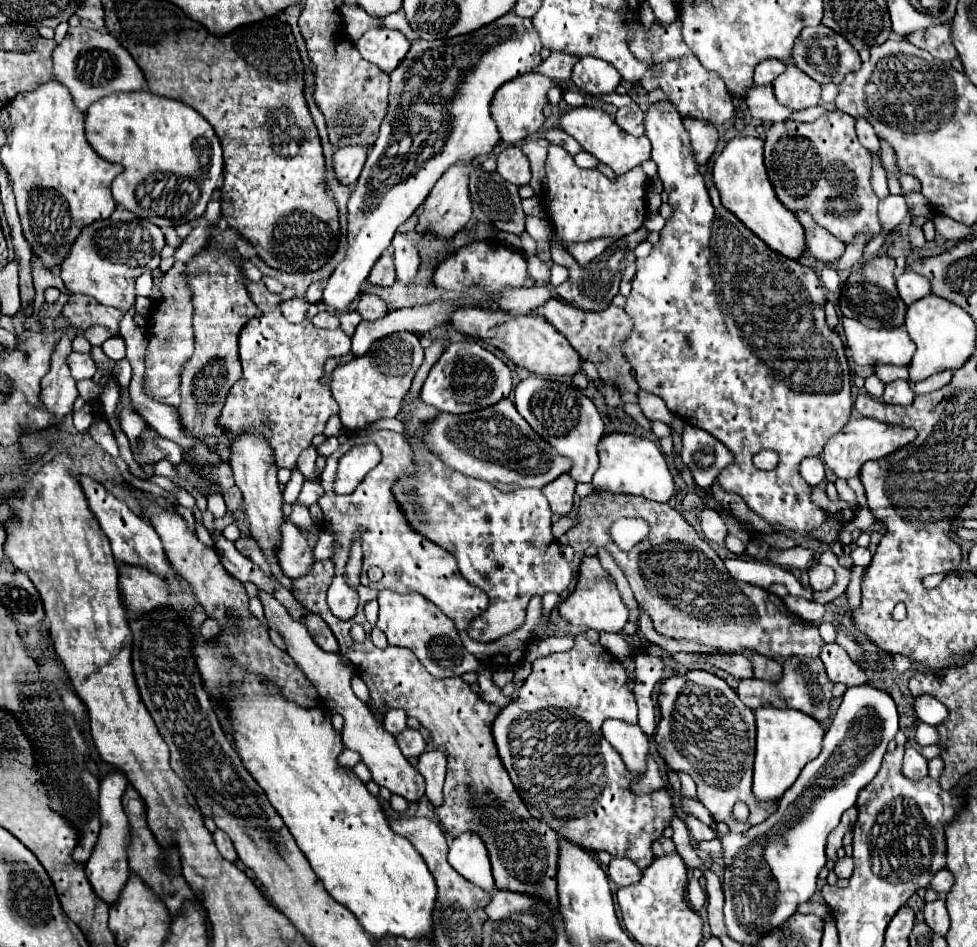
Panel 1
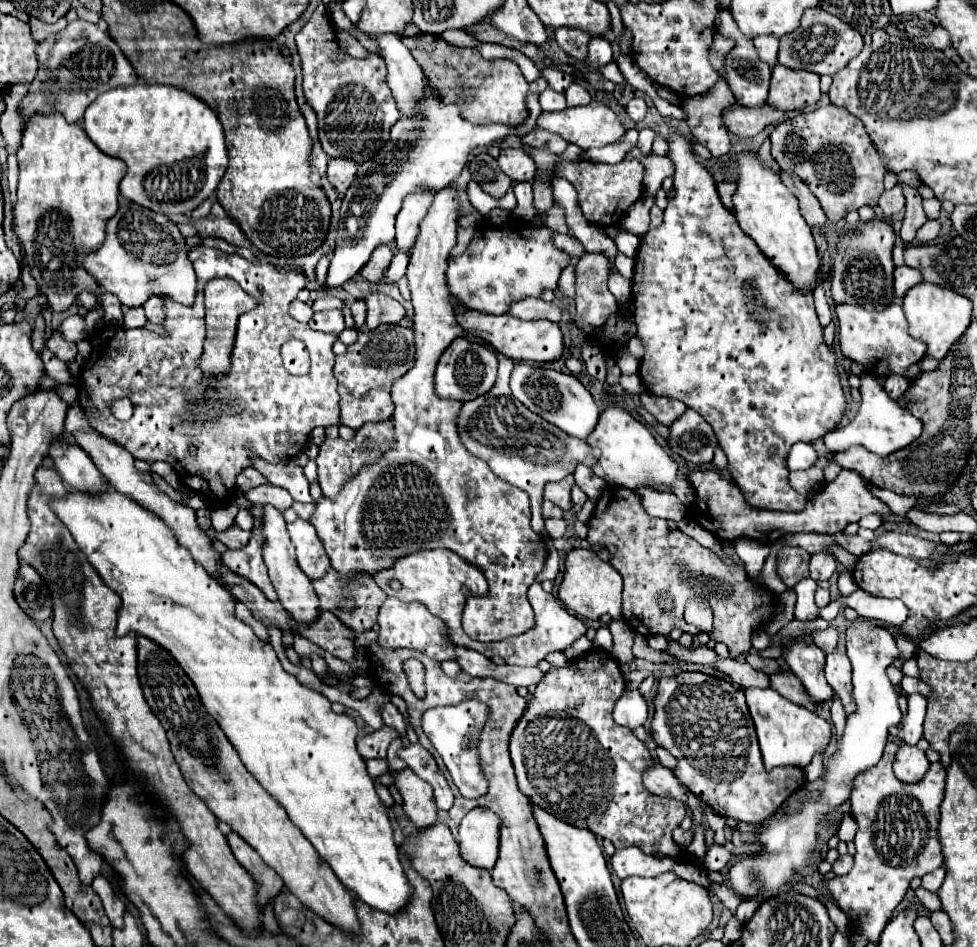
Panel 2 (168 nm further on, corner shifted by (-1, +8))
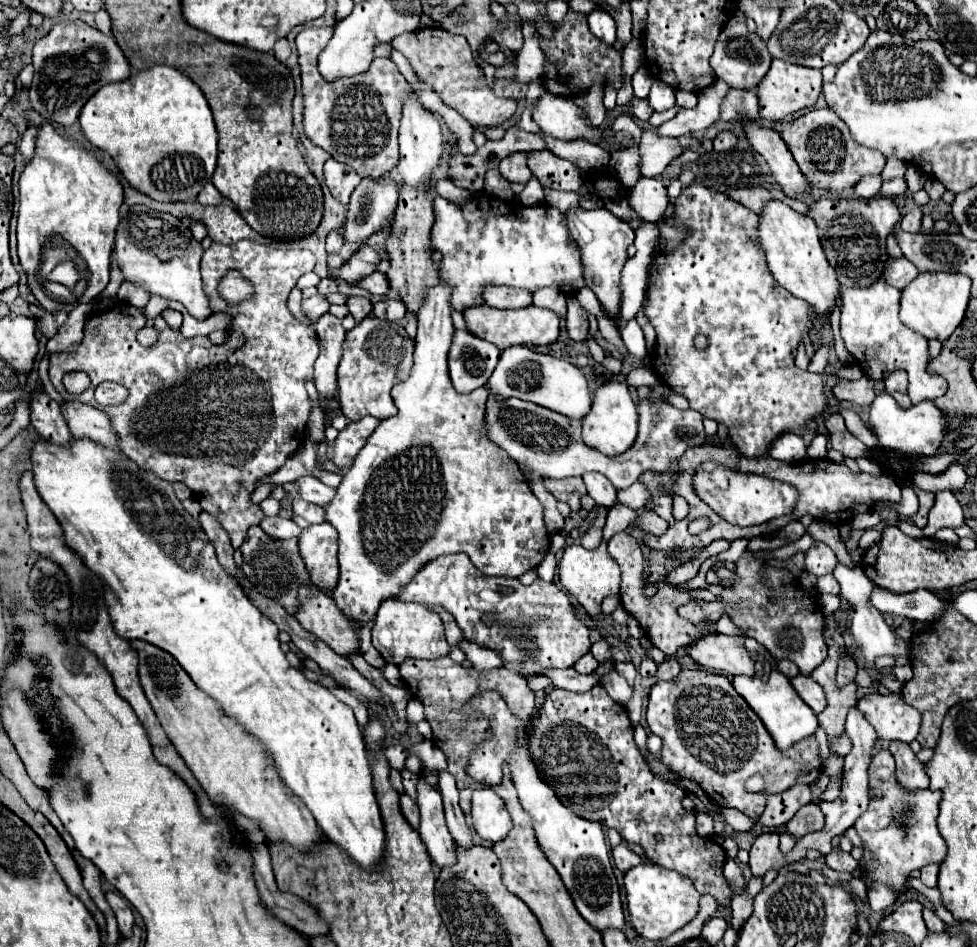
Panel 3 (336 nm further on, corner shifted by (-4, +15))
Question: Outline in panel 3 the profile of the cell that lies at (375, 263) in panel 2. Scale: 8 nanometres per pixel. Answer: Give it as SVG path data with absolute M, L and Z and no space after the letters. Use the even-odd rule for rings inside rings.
M362 244L362 248L358 248L358 252L354 252L350 256L350 260L346 260L338 270L334 270L334 278L340 278L340 280L346 280L346 282L354 282L354 280L360 280L362 276L368 276L370 272L374 272L378 268L378 254Z

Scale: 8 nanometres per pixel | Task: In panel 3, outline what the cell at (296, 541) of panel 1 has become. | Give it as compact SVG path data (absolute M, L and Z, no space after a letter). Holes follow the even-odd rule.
M316 524L302 530L300 538L300 554L306 562L310 580L316 588L330 592L338 584L338 532L332 524Z

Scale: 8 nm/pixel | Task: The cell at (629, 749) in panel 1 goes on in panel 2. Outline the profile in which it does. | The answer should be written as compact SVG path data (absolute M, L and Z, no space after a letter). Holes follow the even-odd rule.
M629 689L627 695L623 695L623 699L619 699L619 703L615 703L613 721L621 727L627 727L627 729L641 727L647 721L647 703L645 703L645 699L637 691Z

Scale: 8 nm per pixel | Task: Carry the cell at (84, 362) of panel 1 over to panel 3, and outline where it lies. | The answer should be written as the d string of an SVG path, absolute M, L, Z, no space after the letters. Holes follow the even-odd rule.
M30 306L30 312L32 312L32 316L36 318L36 320L40 320L40 332L46 336L46 338L52 338L56 332L58 332L58 328L66 322L66 314L50 314L50 312L46 312L46 310L42 310L42 308L38 308L38 306Z

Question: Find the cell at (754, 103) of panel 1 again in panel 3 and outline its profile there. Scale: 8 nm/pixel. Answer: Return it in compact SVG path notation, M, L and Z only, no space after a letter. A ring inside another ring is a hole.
M732 16L728 20L728 26L722 28L722 32L716 40L714 54L710 58L710 66L714 68L716 78L728 82L732 88L750 90L750 88L756 88L758 82L766 76L766 72L770 68L770 52L756 34L748 32L744 16Z

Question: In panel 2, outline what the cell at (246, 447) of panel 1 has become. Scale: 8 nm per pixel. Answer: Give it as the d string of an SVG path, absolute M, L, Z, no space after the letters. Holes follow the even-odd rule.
M263 505L263 523L261 523L261 533L263 533L263 561L269 569L269 577L271 583L275 585L279 599L283 603L283 607L295 617L295 621L303 621L303 623L311 623L315 621L315 617L319 615L319 607L317 607L317 599L315 599L315 591L311 587L309 577L299 569L297 559L295 559L295 547L291 543L291 537L287 533L285 527L285 519L283 513L279 509L275 509L273 505Z

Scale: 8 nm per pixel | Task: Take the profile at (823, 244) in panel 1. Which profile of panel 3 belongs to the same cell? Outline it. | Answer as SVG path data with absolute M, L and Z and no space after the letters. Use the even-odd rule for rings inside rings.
M742 120L742 128L754 150L766 158L772 176L784 188L784 194L788 198L806 194L808 192L806 178L802 176L782 136L776 130L764 128L760 122L752 122L752 120Z

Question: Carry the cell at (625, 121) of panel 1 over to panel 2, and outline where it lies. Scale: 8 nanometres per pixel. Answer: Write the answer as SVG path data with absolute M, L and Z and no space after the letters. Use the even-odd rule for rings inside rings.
M633 97L633 99L627 103L625 111L627 111L627 115L629 115L629 117L631 117L635 123L639 123L639 121L645 117L647 105L645 105L645 101L643 101L641 97Z

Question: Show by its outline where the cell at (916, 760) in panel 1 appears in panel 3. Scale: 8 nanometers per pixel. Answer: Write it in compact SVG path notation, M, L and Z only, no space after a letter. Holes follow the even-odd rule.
M890 742L888 748L896 760L896 780L902 788L914 792L928 788L930 780L924 772L924 764L916 758L916 754L910 750L908 744L904 742Z

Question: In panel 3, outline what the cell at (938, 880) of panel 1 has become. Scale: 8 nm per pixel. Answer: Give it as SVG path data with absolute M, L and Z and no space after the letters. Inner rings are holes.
M928 864L920 870L920 880L924 886L928 888L936 888L936 882L938 882L938 864Z

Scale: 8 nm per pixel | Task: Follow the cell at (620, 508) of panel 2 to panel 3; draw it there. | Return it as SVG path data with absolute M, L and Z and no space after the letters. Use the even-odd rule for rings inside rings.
M620 532L620 534L614 534L608 542L608 554L612 560L616 560L616 564L620 566L620 572L622 572L622 588L620 588L620 600L622 600L622 606L626 608L626 612L630 612L642 626L646 638L656 646L660 648L666 656L674 656L676 650L680 648L686 648L686 644L690 644L690 640L698 638L698 636L704 636L704 634L712 634L710 632L700 632L698 624L692 624L684 618L678 616L676 612L676 606L682 606L690 600L694 600L690 596L690 592L680 592L676 590L674 586L670 584L664 584L658 594L654 598L646 598L644 594L644 586L646 586L646 580L644 580L644 556L642 556L642 548L640 548L640 542L636 538L632 538L630 532Z

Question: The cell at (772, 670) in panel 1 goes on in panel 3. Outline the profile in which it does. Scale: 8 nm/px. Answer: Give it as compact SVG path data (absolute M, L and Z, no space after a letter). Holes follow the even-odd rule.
M796 676L796 678L792 678L790 680L792 682L792 686L796 688L796 692L800 694L800 698L816 712L816 714L820 714L824 708L826 708L826 694L824 694L824 690L822 690L822 686L818 684L818 682L814 682L812 678L806 678L806 676Z

